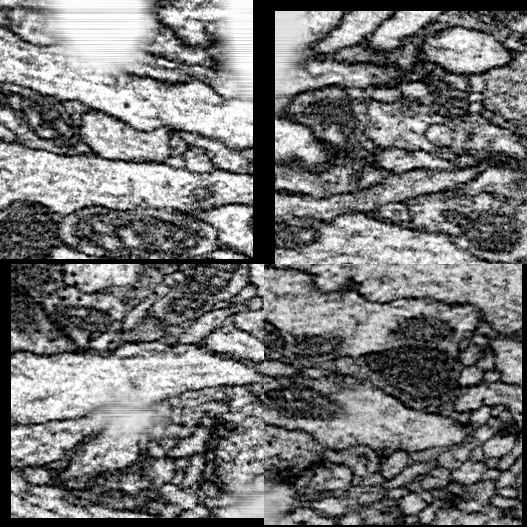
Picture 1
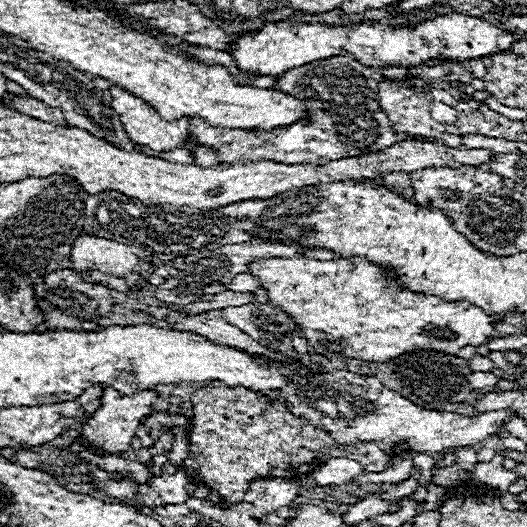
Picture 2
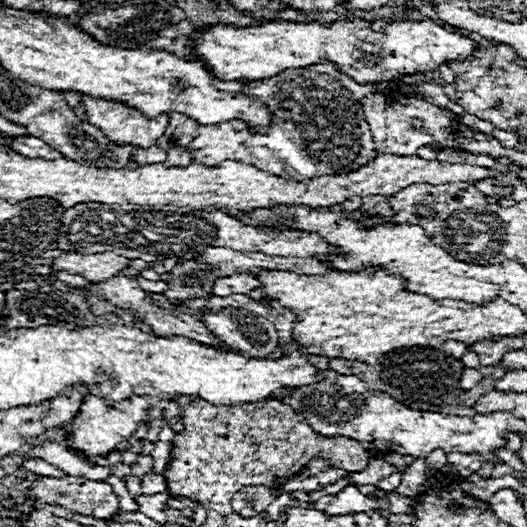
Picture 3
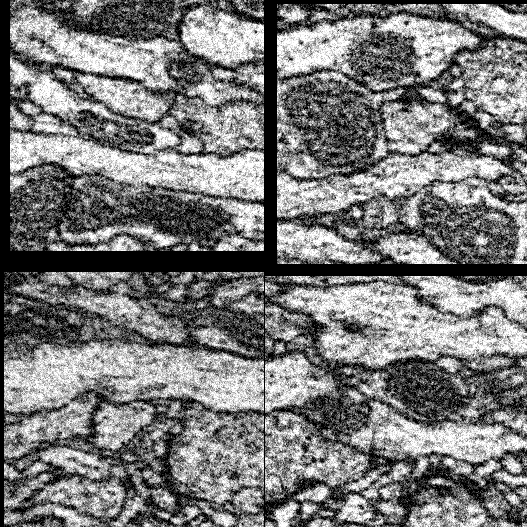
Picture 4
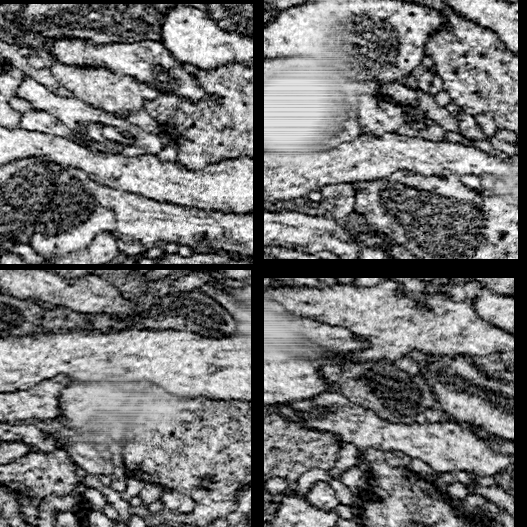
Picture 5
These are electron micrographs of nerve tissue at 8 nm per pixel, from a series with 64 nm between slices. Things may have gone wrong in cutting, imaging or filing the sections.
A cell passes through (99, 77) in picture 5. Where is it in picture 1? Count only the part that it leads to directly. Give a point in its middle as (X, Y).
(112, 139)

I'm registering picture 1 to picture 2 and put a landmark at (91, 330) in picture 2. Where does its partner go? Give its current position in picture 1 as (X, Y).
(99, 346)

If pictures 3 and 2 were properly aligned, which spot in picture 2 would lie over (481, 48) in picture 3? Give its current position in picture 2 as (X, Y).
(506, 38)

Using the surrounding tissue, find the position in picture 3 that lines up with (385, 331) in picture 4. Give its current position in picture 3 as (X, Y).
(386, 319)

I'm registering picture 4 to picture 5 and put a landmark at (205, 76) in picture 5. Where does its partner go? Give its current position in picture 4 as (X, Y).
(220, 71)

